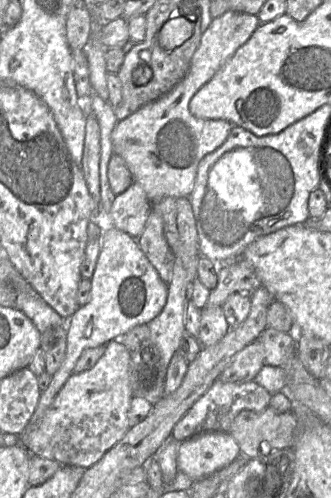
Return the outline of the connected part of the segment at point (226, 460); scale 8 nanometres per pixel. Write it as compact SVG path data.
M204 432L179 444L177 467L197 481L217 473L240 455L239 445L228 432Z

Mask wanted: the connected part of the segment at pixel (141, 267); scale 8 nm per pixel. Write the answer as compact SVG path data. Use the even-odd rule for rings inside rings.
M113 226L102 234L99 256L90 281L88 303L80 306L70 319L64 319L68 320L66 355L49 386L41 393L29 422L32 428L40 424L45 412L73 374L74 367L85 349L106 346L134 327L148 324L160 314L167 301L168 284L160 278L157 270L140 249L137 240Z

